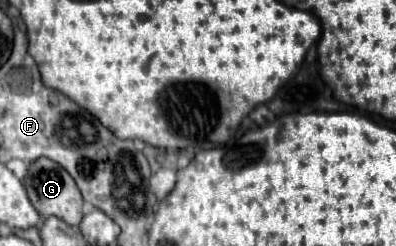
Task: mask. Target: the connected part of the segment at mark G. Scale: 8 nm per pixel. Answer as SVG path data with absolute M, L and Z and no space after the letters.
M39 158L27 172L27 176L23 178L23 186L29 194L31 204L35 206L35 210L41 216L57 216L61 220L65 220L69 226L79 226L81 218L83 218L83 198L79 194L79 188L75 186L75 180L69 176L69 172L65 168L61 168L57 162L49 160L49 158Z

